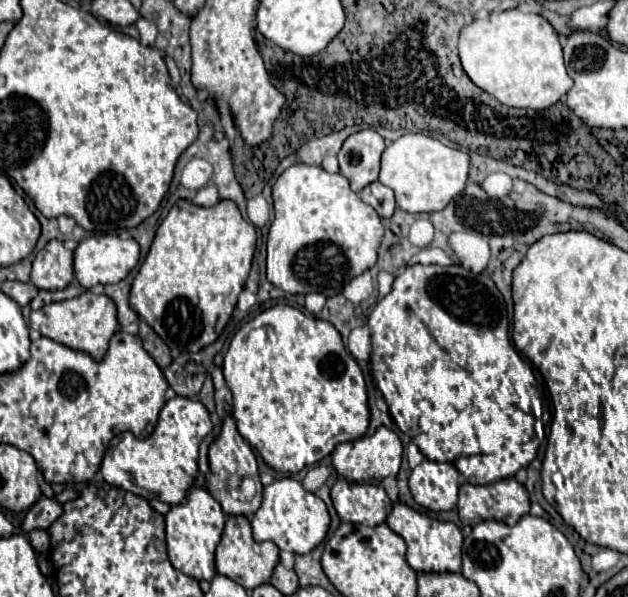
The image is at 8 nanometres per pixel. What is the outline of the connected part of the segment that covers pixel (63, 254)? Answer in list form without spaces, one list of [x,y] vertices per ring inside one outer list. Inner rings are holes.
[[[51,239],[33,259],[31,283],[37,289],[65,289],[73,279],[73,251]]]

